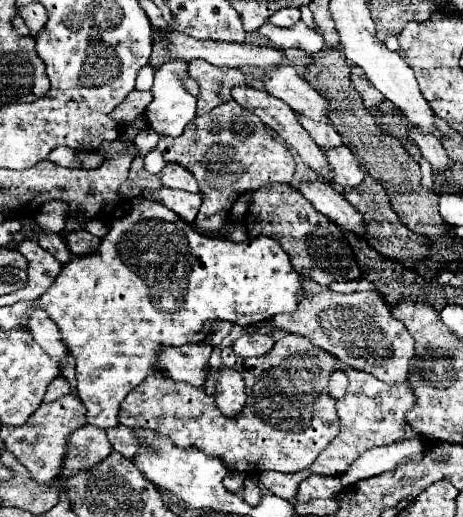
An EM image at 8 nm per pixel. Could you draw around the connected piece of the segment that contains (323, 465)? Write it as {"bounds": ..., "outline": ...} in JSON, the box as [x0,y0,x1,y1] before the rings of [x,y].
{"bounds":[259,361,415,501],"outline":[[[341,361],[335,363],[335,369],[345,373],[349,379],[347,391],[345,395],[337,401],[337,419],[341,423],[341,431],[339,435],[319,453],[319,457],[315,459],[315,463],[299,473],[293,475],[285,475],[285,473],[273,473],[273,471],[265,471],[259,475],[259,481],[277,497],[293,501],[299,489],[299,483],[303,479],[307,479],[309,475],[343,475],[349,465],[359,459],[367,449],[371,447],[379,447],[379,445],[391,445],[395,441],[399,441],[405,435],[405,413],[413,407],[415,397],[413,391],[407,387],[407,383],[395,383],[395,385],[387,385],[383,381],[379,381],[377,377],[365,373],[365,371],[357,371]]]}

